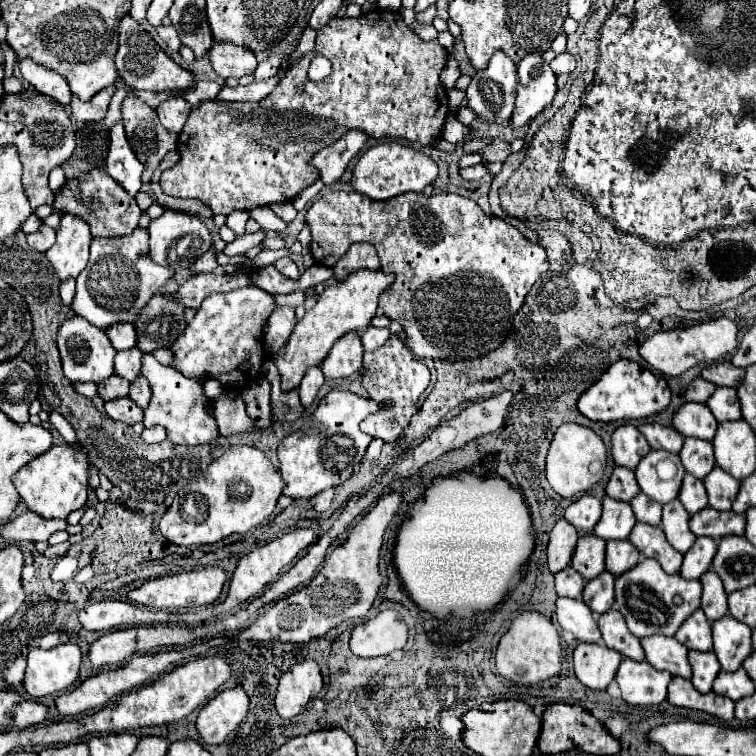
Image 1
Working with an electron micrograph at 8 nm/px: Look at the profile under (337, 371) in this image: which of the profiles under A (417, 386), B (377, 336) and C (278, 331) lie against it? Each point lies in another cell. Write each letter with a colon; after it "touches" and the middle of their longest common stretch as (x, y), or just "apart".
A: touches (361, 362)
B: touches (361, 341)
C: apart

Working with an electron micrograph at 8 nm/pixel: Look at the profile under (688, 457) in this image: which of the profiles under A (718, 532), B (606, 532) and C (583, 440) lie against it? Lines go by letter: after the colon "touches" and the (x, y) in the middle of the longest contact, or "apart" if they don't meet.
A: apart
B: apart
C: apart

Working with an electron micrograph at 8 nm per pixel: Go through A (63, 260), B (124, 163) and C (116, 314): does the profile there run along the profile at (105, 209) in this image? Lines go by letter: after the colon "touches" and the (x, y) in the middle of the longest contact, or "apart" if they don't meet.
A: touches (84, 221)
B: touches (119, 184)
C: touches (117, 235)

